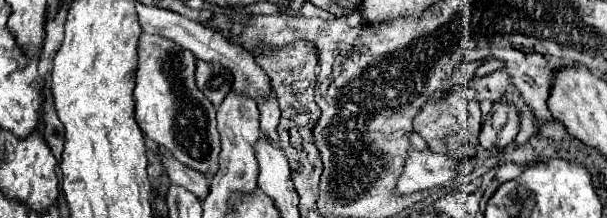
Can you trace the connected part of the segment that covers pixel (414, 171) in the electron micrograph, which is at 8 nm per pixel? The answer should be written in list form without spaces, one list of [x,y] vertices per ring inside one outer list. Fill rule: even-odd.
[[[412,149],[406,159],[404,173],[398,179],[396,193],[408,195],[408,193],[414,193],[420,189],[448,185],[450,181],[454,181],[458,177],[458,173],[456,173],[458,161],[454,167],[450,167],[448,159],[452,159],[452,157],[442,155],[442,153],[434,153],[430,149],[426,149],[426,151]]]

